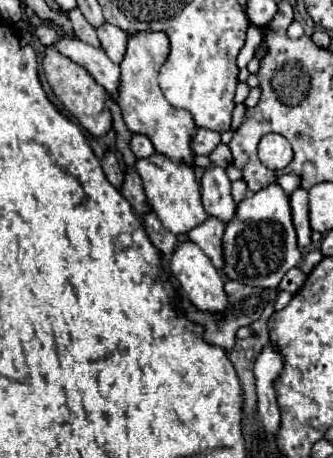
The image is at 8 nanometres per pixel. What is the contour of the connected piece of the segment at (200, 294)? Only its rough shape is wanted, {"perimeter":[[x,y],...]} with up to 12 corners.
{"perimeter":[[179,243],[169,273],[203,313],[223,313],[227,293],[209,257]]}

